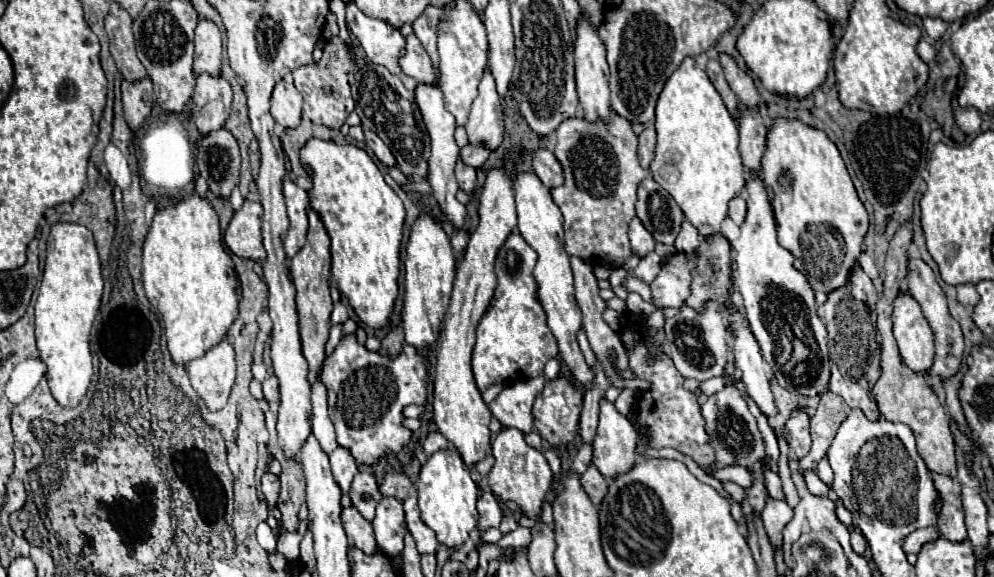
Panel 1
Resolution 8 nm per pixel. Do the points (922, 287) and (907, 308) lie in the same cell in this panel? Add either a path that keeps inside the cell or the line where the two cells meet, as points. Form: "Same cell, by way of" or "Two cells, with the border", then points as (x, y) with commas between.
Two cells, with the border (906, 289), (910, 291), (913, 298), (921, 306), (921, 310), (929, 321), (934, 334), (935, 357), (932, 369)

